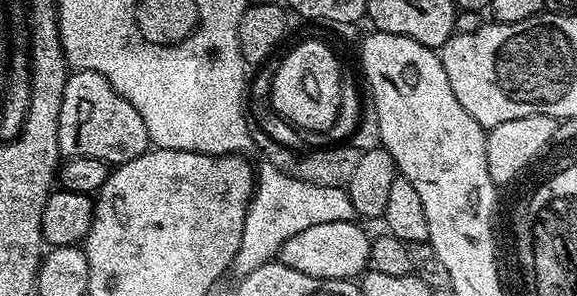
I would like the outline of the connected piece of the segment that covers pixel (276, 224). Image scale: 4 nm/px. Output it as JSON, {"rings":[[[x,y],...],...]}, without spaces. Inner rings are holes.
{"rings":[[[261,163],[255,169],[253,198],[249,201],[249,210],[243,223],[241,246],[232,263],[238,274],[244,275],[255,271],[255,267],[266,265],[281,252],[281,245],[297,235],[299,231],[307,231],[307,227],[316,227],[318,223],[343,223],[357,217],[355,207],[349,198],[348,188],[319,187],[311,183],[303,183],[303,179],[295,179],[274,165]]]}

